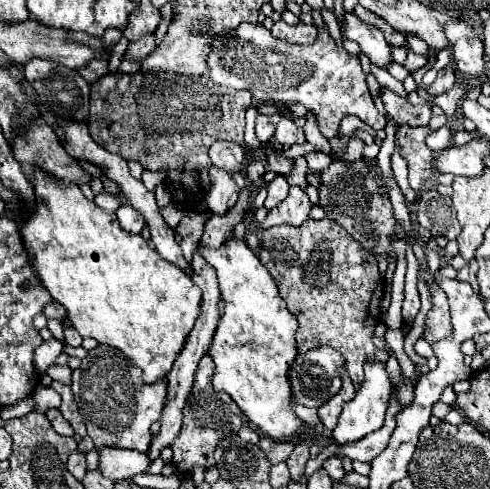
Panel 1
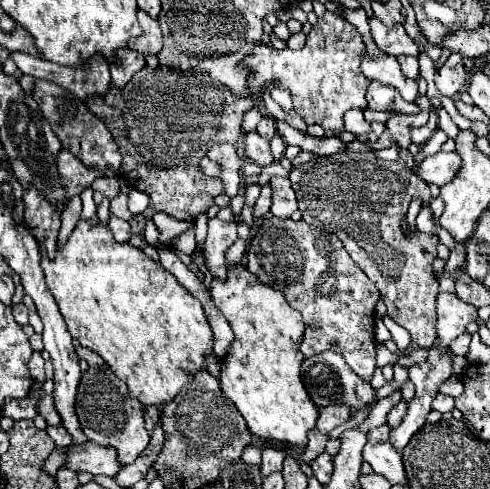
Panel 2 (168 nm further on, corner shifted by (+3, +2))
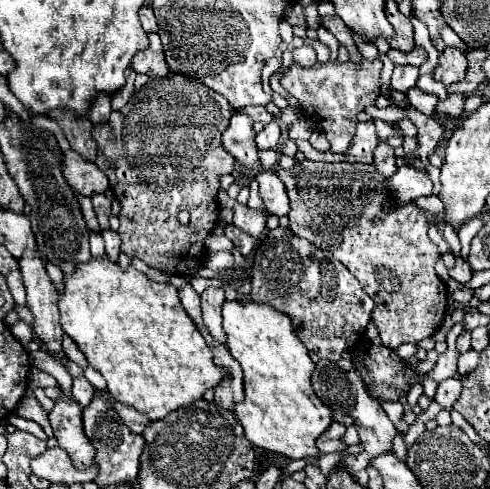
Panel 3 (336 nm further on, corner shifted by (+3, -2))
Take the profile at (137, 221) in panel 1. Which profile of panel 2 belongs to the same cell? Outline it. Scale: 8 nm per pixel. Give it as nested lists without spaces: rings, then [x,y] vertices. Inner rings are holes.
[[[110,216],[108,228],[112,230],[112,234],[114,234],[114,240],[118,240],[118,242],[126,242],[126,240],[132,236],[132,232],[130,232],[130,224],[128,224],[126,220],[122,220],[122,218]]]

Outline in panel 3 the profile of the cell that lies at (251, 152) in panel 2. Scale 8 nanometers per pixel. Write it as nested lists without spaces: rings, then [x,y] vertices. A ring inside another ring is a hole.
[[[234,112],[226,132],[222,134],[222,146],[228,154],[232,154],[240,164],[252,170],[260,170],[258,148],[254,144],[256,132],[252,130],[252,120],[244,112]]]

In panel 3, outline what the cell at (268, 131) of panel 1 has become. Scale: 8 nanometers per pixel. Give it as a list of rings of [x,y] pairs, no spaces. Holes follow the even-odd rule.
[[[272,120],[268,126],[264,126],[264,130],[260,134],[256,134],[256,146],[258,150],[276,150],[280,144],[280,126],[276,120]]]

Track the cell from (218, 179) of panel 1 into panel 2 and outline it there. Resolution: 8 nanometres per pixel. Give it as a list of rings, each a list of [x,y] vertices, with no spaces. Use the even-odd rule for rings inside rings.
[[[210,218],[208,236],[204,242],[206,250],[206,266],[220,280],[226,278],[226,250],[236,240],[236,222],[222,222],[218,218]]]

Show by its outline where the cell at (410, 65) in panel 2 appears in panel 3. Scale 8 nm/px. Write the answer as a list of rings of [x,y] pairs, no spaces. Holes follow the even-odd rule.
[[[396,66],[392,80],[390,80],[390,88],[396,92],[408,92],[410,88],[416,86],[418,80],[418,68],[414,66]]]

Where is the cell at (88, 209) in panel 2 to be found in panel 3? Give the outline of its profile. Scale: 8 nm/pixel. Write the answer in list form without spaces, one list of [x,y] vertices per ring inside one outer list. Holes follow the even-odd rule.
[[[90,232],[90,252],[92,252],[92,258],[102,258],[104,256],[104,240],[96,232]]]

